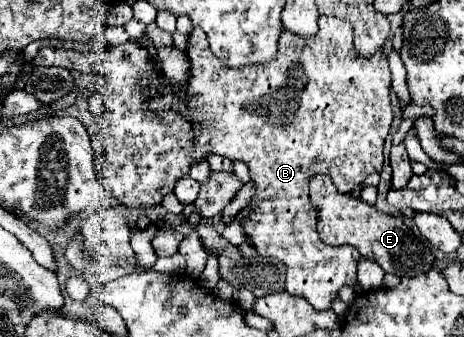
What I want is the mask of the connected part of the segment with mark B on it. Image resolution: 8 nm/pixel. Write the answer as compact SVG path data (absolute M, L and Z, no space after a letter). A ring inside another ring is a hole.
M320 16L318 26L320 30L308 38L282 28L274 60L240 68L230 68L218 60L208 46L206 32L194 26L186 48L190 78L182 86L168 82L152 64L146 48L134 42L110 46L104 52L42 46L32 66L60 66L86 74L94 74L94 68L100 68L100 76L106 80L102 88L106 116L90 113L86 129L97 124L97 133L104 138L104 161L98 163L96 157L94 159L99 178L112 192L114 200L126 208L150 208L160 204L162 198L174 190L178 178L186 176L192 164L204 162L210 154L244 162L256 188L250 200L252 212L242 218L248 242L260 256L278 258L286 266L286 292L306 298L316 310L326 310L344 284L356 284L360 252L350 246L328 246L320 240L314 224L314 208L308 200L308 182L316 174L326 174L338 192L350 194L368 174L382 172L384 138L392 124L392 76L384 50L378 50L370 58L356 52L352 44L352 24L348 20Z

